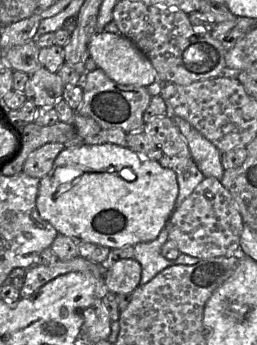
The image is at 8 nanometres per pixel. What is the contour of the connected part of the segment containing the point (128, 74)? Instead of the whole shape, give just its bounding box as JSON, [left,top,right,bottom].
[88,32,159,87]

